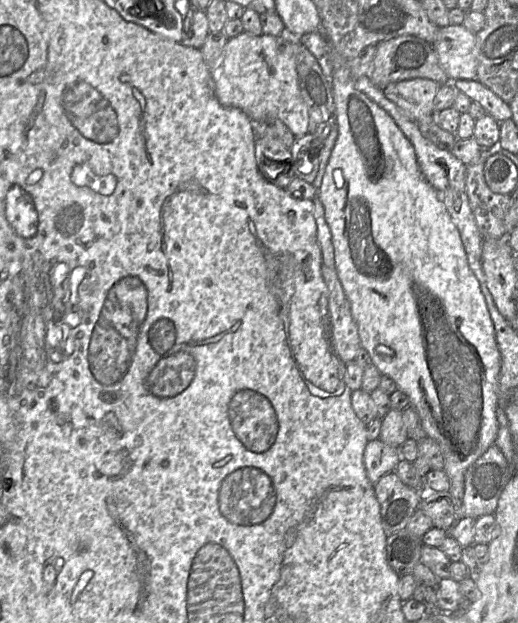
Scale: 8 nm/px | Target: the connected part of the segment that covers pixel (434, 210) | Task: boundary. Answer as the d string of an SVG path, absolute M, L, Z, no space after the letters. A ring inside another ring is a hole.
M331 48L331 62L331 83L338 137L328 160L317 197L323 204L325 219L331 231L335 268L342 288L350 302L352 316L358 327L361 347L369 353L381 376L384 375L393 379L397 384L397 389L408 396L410 406L418 413L427 437L435 440L442 450L444 457L443 470L450 480L449 492L456 506L457 515L457 509L462 505L464 497L465 472L490 446L494 445L499 430L496 410L501 354L496 341L495 328L481 292L479 281L469 267L460 233L452 222L445 204L441 201L439 191L426 180L421 172L413 145L384 109L356 89L357 80L351 77L348 59Z

